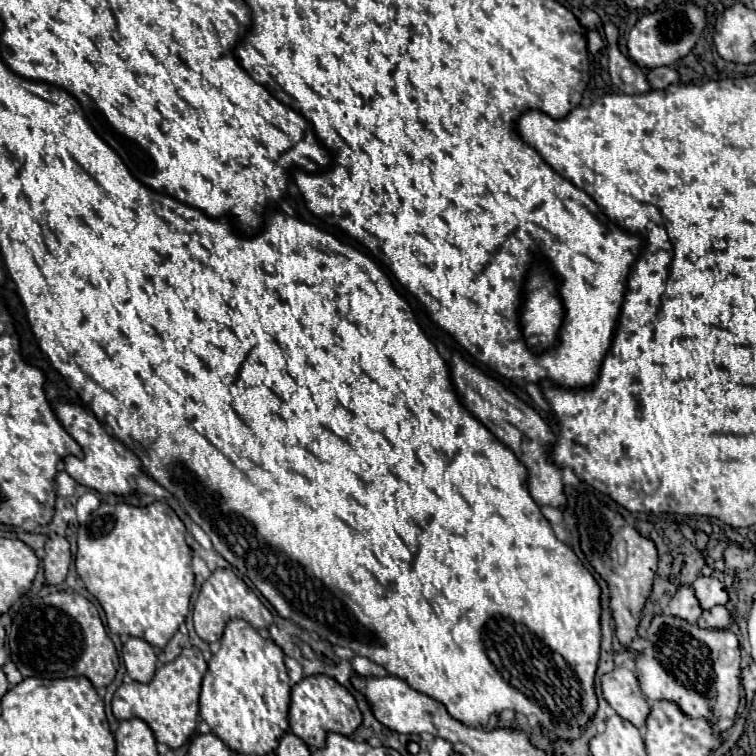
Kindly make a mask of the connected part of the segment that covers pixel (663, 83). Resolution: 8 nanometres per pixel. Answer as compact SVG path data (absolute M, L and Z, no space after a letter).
M653 68L647 72L647 82L651 88L667 88L669 84L675 84L679 80L679 74L673 68Z

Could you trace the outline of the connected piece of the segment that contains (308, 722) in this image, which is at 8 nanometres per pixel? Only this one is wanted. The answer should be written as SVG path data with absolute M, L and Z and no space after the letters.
M323 674L305 676L301 682L293 684L291 706L289 706L289 726L293 734L297 734L307 746L323 748L325 736L329 732L351 736L359 724L361 724L361 712L357 708L357 700L351 696L351 692L345 686L341 686L331 676L323 676Z

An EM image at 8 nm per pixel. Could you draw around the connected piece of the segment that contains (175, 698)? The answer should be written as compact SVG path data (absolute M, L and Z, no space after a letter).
M185 648L173 662L167 662L157 668L149 684L129 682L121 684L113 696L113 716L117 720L141 718L153 730L157 742L167 744L169 748L181 748L197 728L199 716L199 692L201 680L207 672L207 662L197 648Z

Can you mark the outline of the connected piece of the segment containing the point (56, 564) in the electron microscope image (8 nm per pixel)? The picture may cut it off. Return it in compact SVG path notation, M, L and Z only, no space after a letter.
M51 534L49 540L45 542L45 558L43 558L43 570L47 582L53 586L63 584L69 570L69 562L71 562L69 542L63 536Z

